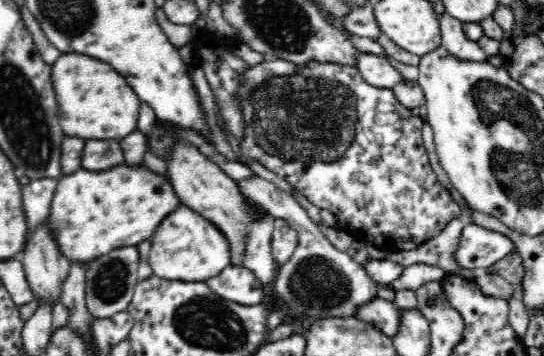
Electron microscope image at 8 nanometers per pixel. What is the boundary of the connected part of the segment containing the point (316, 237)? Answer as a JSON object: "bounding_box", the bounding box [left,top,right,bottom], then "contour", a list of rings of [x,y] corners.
{"bounding_box":[237,176,378,321],"contour":[[[259,176],[237,181],[239,190],[259,209],[274,219],[286,220],[299,237],[292,258],[280,265],[274,281],[274,293],[291,307],[291,315],[308,315],[314,321],[327,318],[350,318],[364,303],[377,297],[378,285],[366,274],[365,267],[336,249],[306,210],[286,191]]]}

